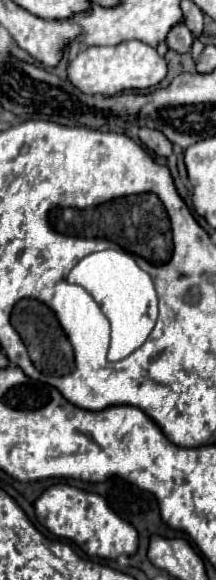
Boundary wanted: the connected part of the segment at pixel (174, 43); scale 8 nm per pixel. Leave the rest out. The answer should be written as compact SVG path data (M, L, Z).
M180 21L180 23L176 23L176 25L168 31L164 43L168 45L170 51L188 53L190 47L192 47L192 33L190 33L190 29Z

